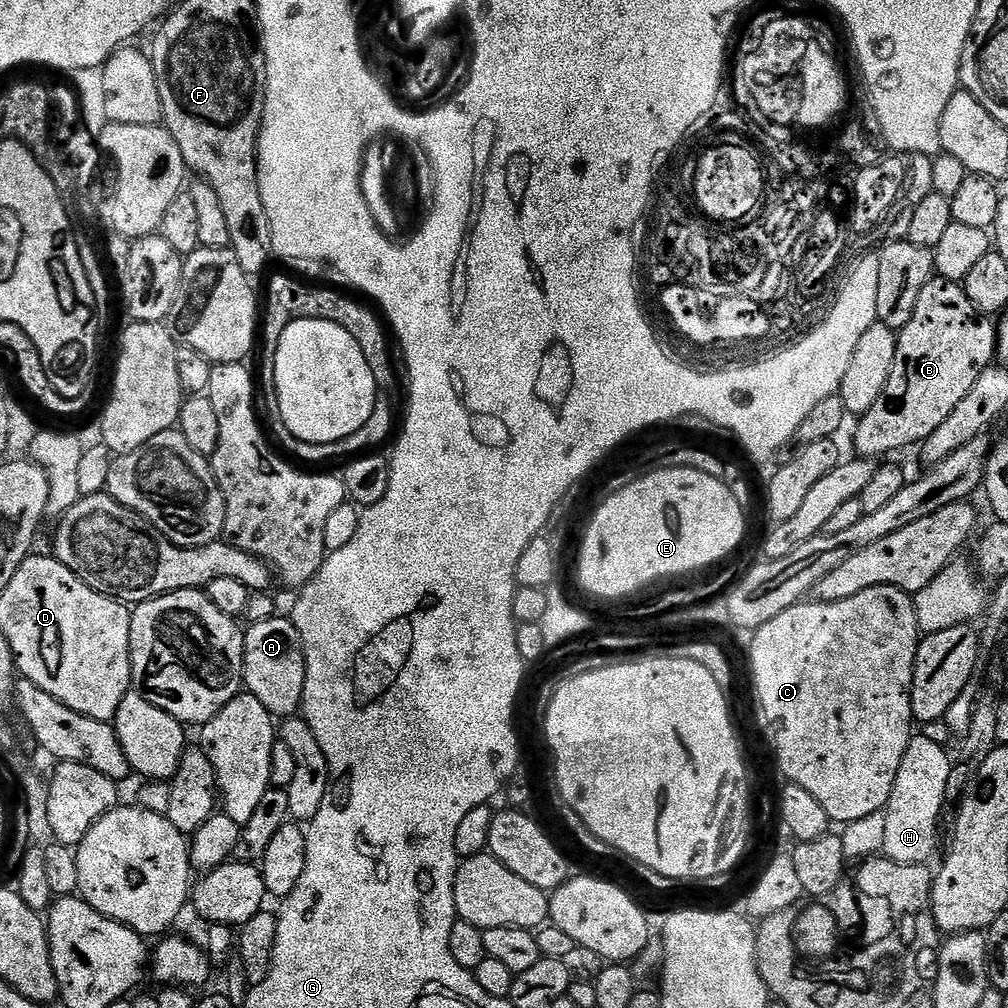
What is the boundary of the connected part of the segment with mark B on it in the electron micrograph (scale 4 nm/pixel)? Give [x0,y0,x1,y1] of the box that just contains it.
[855,278,997,458]

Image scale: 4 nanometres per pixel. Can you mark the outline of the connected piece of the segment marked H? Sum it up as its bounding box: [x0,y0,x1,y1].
[883,734,954,865]

